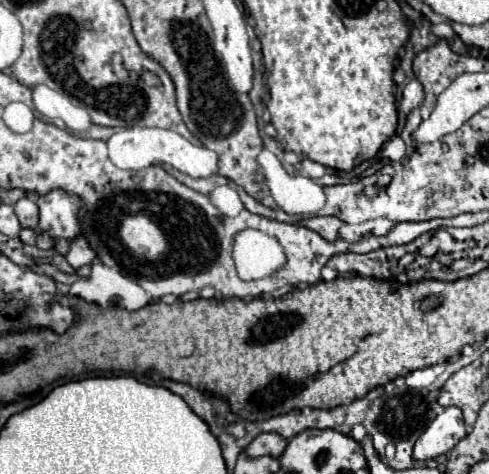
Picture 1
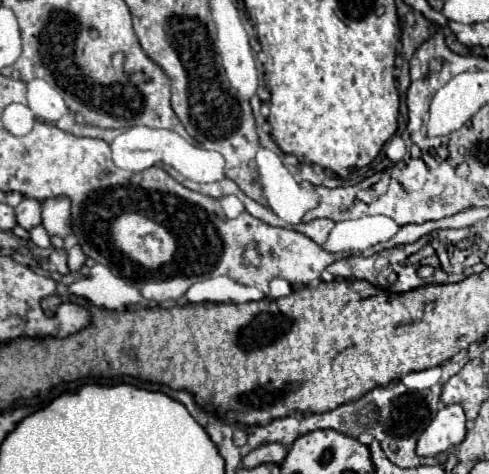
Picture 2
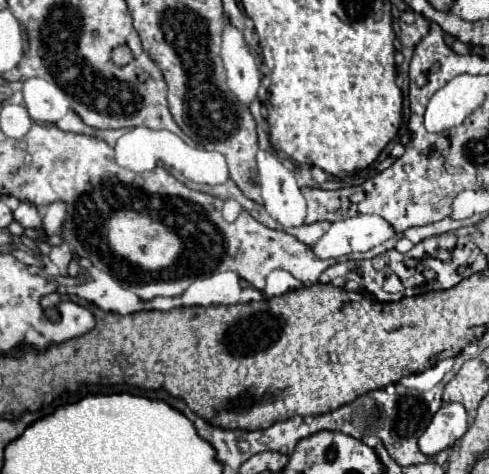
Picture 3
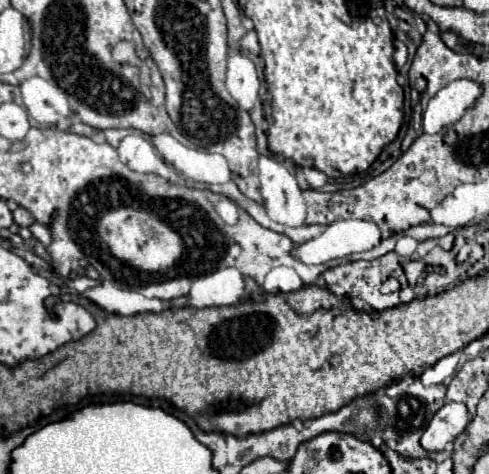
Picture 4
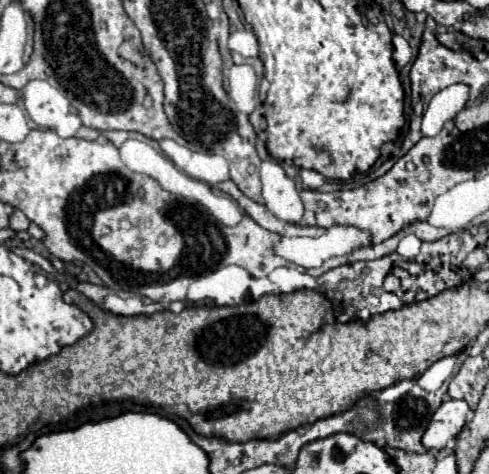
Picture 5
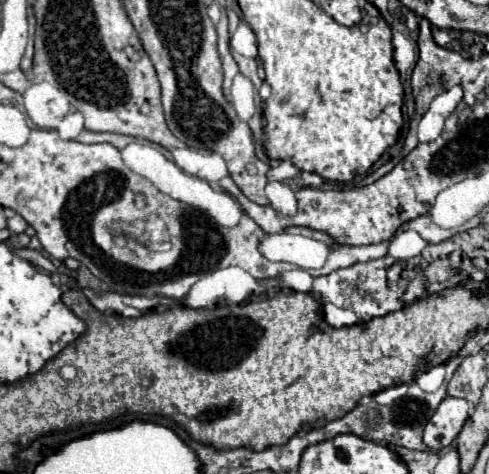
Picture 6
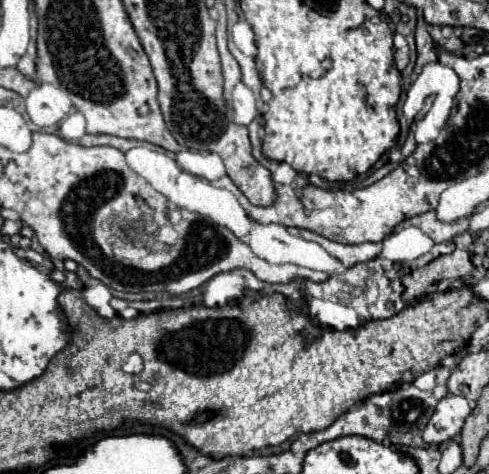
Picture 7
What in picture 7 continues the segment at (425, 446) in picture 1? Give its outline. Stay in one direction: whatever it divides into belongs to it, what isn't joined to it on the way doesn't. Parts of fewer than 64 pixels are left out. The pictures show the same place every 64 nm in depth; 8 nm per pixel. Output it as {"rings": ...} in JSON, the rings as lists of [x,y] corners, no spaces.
{"rings":[[[454,394],[444,396],[422,434],[424,442],[430,446],[440,446],[442,442],[452,440],[462,430],[462,424],[468,414],[470,406],[464,396],[454,396]]]}

